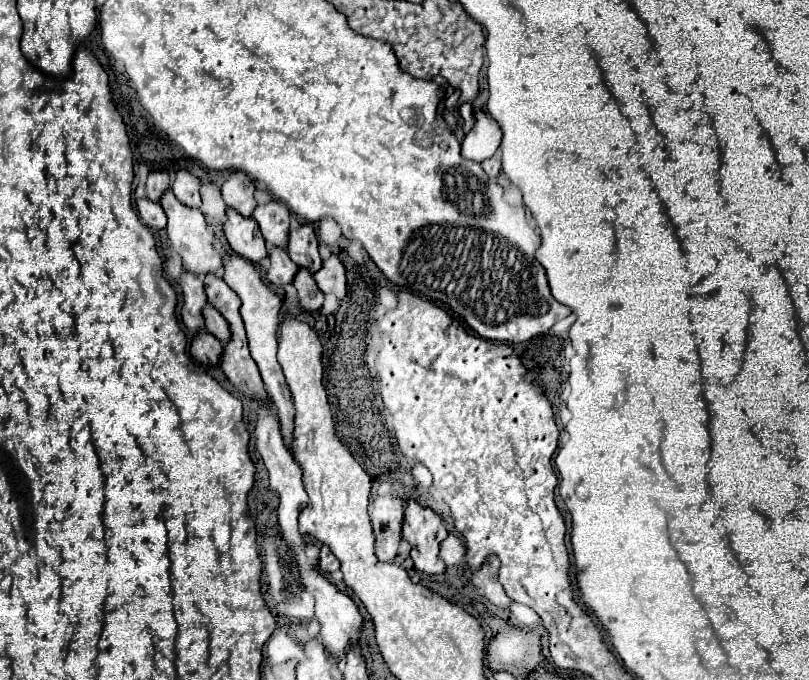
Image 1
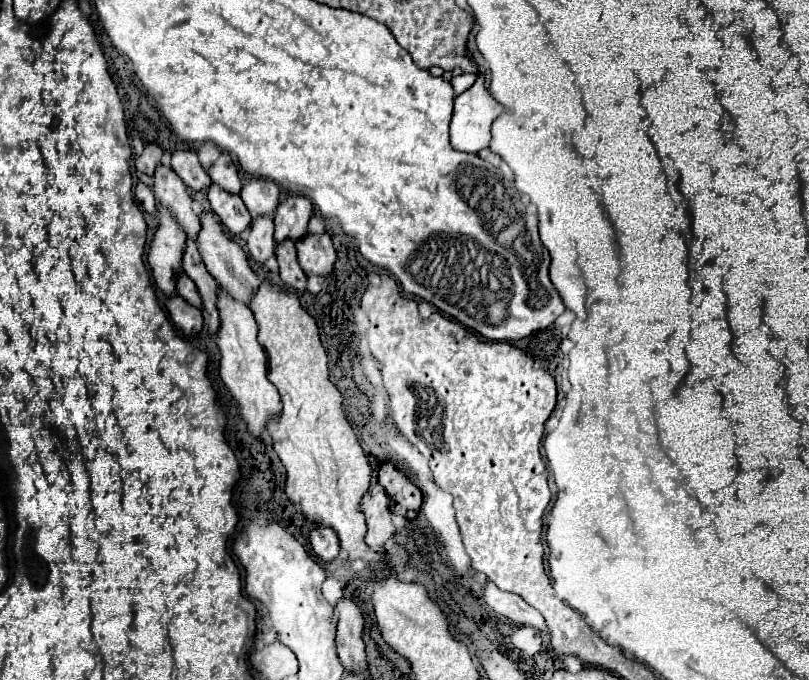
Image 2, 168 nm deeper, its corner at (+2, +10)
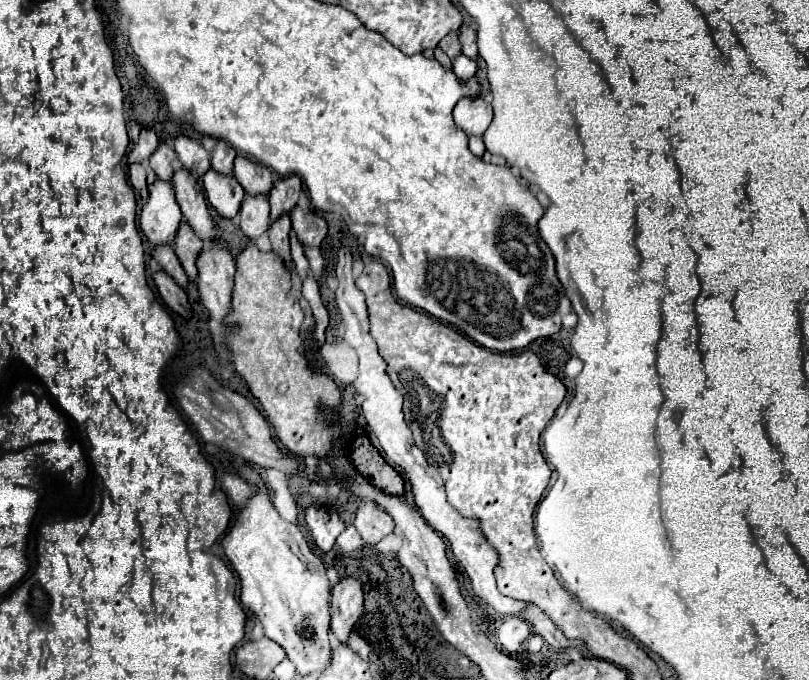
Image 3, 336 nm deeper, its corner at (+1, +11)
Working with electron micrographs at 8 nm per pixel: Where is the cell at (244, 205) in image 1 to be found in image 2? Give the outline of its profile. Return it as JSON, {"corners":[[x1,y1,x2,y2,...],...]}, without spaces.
{"corners":[[222,153,218,157,218,161,210,167,208,175,210,175,212,183,220,185,224,191,230,191,234,195,238,195,242,191,242,181,240,181,240,175,238,175,238,167,234,165,234,161,228,153]]}

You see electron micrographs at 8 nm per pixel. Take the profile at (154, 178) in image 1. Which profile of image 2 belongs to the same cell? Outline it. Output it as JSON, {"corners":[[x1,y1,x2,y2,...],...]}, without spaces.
{"corners":[[146,145,142,155,136,159,136,169,140,173,146,173,146,175,152,177,160,159,162,159,162,149,158,145]]}

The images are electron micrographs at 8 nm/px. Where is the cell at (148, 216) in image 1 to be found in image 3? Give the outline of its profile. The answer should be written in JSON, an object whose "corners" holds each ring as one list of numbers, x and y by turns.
{"corners":[[129,164,127,170,127,178,129,184,133,186,133,190,141,196,141,200,147,200,147,182,145,182,145,166,143,164]]}

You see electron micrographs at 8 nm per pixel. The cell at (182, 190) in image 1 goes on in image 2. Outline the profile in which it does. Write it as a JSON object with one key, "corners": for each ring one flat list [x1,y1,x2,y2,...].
{"corners":[[176,151,172,155,172,169,192,191,202,191,210,185,210,177,200,167,200,161,192,151]]}

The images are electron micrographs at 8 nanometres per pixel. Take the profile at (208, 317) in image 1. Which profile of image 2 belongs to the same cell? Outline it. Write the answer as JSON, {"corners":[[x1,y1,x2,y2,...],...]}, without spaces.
{"corners":[[186,275,178,277,178,295,184,297,190,305,202,309,202,297,198,297,198,289,194,287,194,281,190,281]]}

